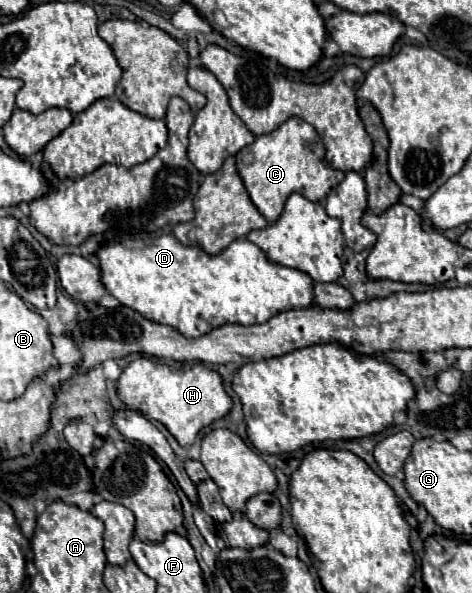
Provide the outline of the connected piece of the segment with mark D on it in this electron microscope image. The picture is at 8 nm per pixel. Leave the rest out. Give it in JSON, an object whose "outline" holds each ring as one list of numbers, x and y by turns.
{"outline":[[159,236,149,242,135,242,133,248,127,244,105,244,97,258,101,262,101,282,113,294,123,306,135,308,147,320,173,326,187,338,203,336,223,324,263,324,269,318,273,318,279,312,285,310,299,310,299,308,311,308,313,306,313,280,309,274,285,268,281,264,275,264,263,256,263,252,251,244,247,238,239,238,233,244,229,244,223,252,217,256,205,254,201,248,195,246,183,246,175,236]]}

